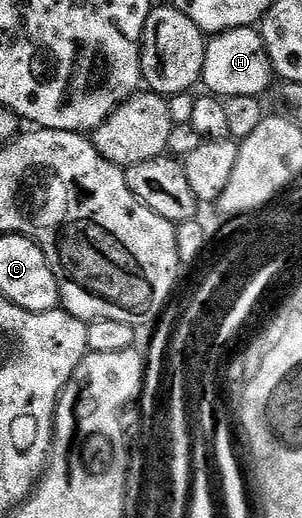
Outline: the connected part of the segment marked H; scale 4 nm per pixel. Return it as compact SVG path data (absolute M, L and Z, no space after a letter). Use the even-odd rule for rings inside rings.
M258 27L231 28L227 32L212 35L207 41L201 84L210 95L262 97L262 92L273 81L271 59L263 41L263 33Z

